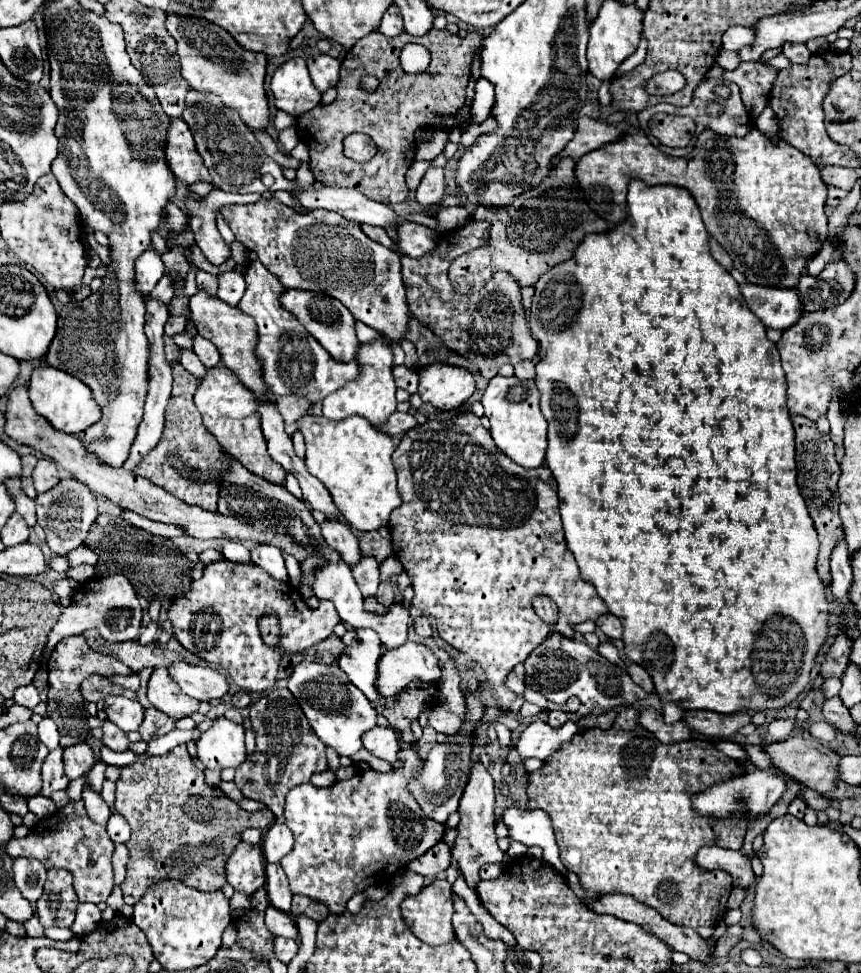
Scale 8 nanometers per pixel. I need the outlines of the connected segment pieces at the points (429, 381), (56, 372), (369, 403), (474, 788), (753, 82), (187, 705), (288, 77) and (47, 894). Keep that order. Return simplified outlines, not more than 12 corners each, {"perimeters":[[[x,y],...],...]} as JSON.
{"perimeters":[[[443,363],[419,369],[419,397],[439,411],[461,407],[473,375]],[[51,365],[31,373],[33,409],[81,437],[101,417],[91,389]],[[359,345],[357,379],[323,399],[323,417],[361,415],[377,425],[395,411],[393,351]],[[481,763],[459,803],[453,845],[475,889],[481,865],[503,861],[493,811],[495,785]],[[757,61],[725,71],[723,79],[741,89],[747,113],[757,119],[777,69]],[[155,669],[147,699],[169,717],[197,713],[167,669]],[[301,57],[275,71],[275,107],[293,119],[317,107],[321,93]],[[49,869],[35,903],[43,927],[71,927],[79,905],[67,869]]]}

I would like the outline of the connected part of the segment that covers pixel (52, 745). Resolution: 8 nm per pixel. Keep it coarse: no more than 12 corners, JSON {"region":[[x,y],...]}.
{"region":[[51,717],[39,723],[39,739],[49,751],[59,747],[59,731]]}

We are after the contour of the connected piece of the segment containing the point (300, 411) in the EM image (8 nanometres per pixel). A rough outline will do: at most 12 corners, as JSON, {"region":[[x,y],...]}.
{"region":[[281,397],[277,409],[285,431],[297,431],[297,421],[309,411],[305,397]]}

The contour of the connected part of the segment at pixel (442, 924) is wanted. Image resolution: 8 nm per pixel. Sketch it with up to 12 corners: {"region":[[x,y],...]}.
{"region":[[435,879],[401,903],[413,935],[427,945],[455,939],[447,881]]}

